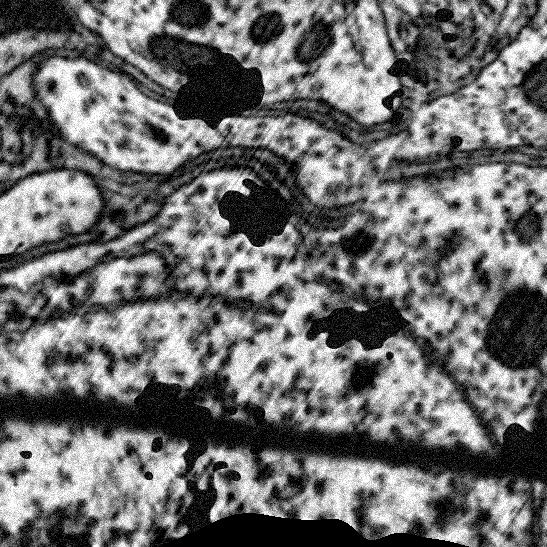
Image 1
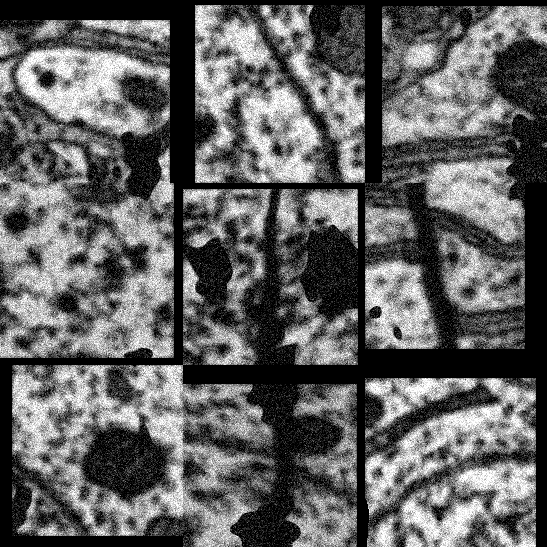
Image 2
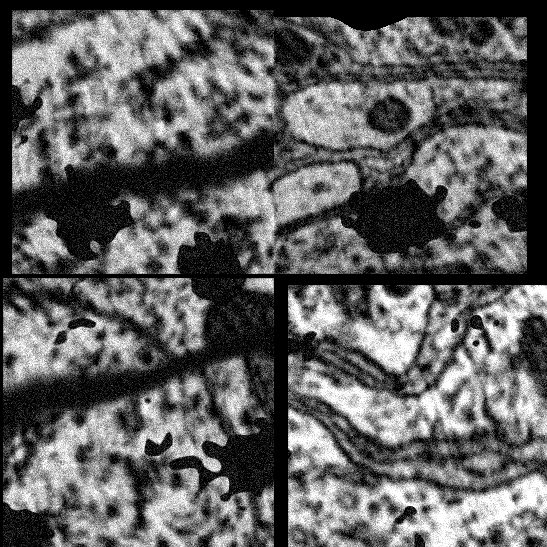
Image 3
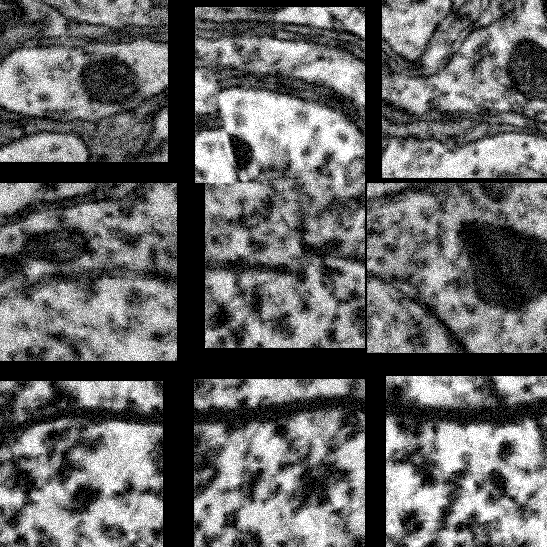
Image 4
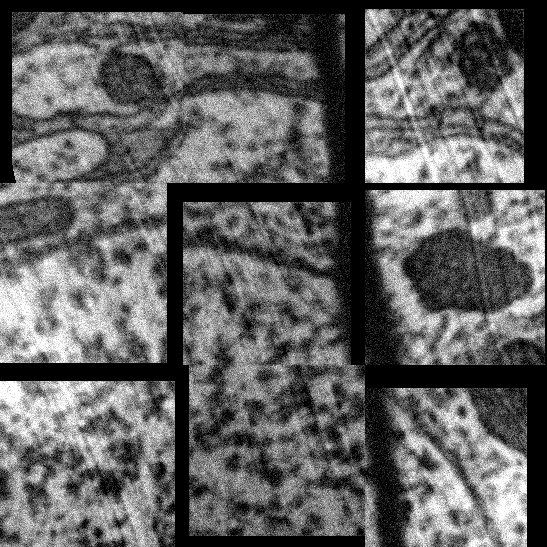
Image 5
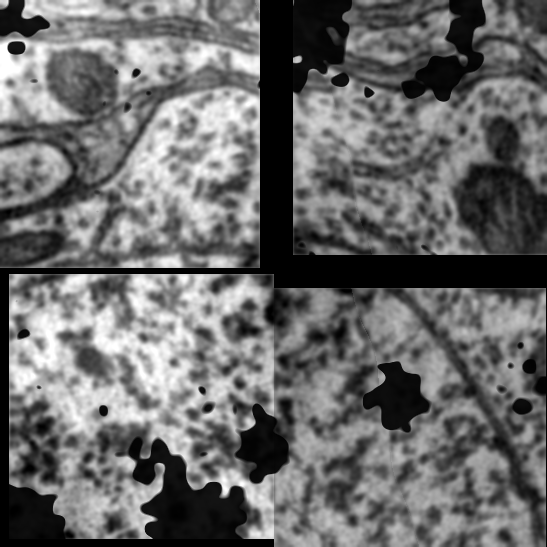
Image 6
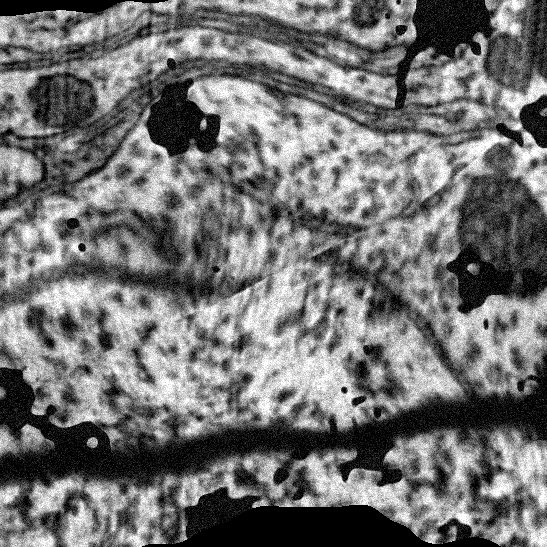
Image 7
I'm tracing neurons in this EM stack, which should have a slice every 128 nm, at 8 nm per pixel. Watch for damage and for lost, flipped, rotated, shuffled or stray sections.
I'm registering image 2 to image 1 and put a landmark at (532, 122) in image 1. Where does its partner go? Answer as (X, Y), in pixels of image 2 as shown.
(508, 114)

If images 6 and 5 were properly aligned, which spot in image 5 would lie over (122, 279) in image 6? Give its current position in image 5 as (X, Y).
(115, 256)

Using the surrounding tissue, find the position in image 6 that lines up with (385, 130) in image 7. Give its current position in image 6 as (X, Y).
(397, 76)

